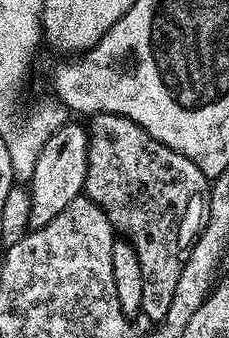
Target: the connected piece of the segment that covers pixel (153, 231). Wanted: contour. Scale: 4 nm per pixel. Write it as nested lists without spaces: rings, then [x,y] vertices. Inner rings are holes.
[[[95,112],[93,116],[89,117],[88,131],[90,133],[90,141],[88,142],[88,174],[86,175],[84,194],[89,200],[96,202],[96,206],[100,206],[100,210],[104,210],[104,214],[110,219],[110,225],[114,227],[115,233],[128,241],[136,250],[136,256],[140,258],[140,274],[144,274],[141,315],[143,317],[147,316],[150,322],[160,321],[164,318],[164,314],[168,314],[172,298],[176,294],[176,285],[180,278],[180,270],[184,270],[184,262],[188,262],[188,254],[192,250],[196,238],[202,233],[202,225],[206,219],[206,210],[208,207],[208,178],[202,173],[200,166],[196,166],[196,162],[192,162],[184,154],[180,154],[176,150],[164,146],[164,142],[152,138],[152,134],[148,134],[146,128],[140,127],[136,122],[132,122],[129,116]]]

